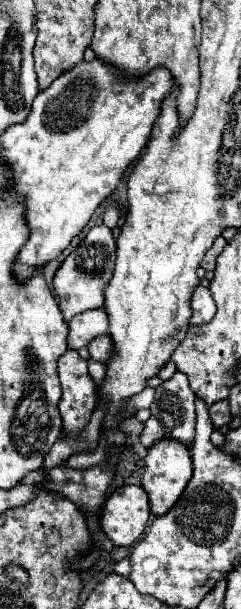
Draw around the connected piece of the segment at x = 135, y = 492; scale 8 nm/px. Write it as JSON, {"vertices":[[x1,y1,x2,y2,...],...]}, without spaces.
{"vertices":[[140,485,118,487,106,501,100,517,102,531,114,545,132,545,150,517,148,495]]}

